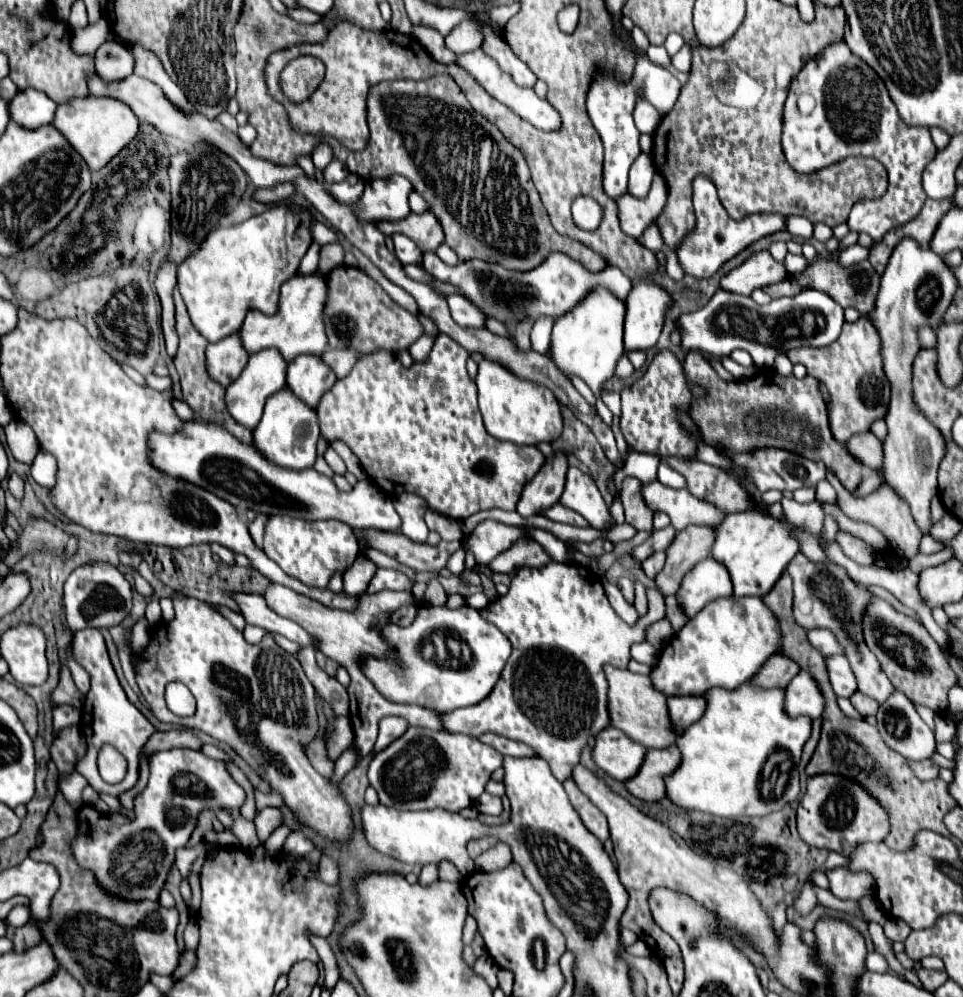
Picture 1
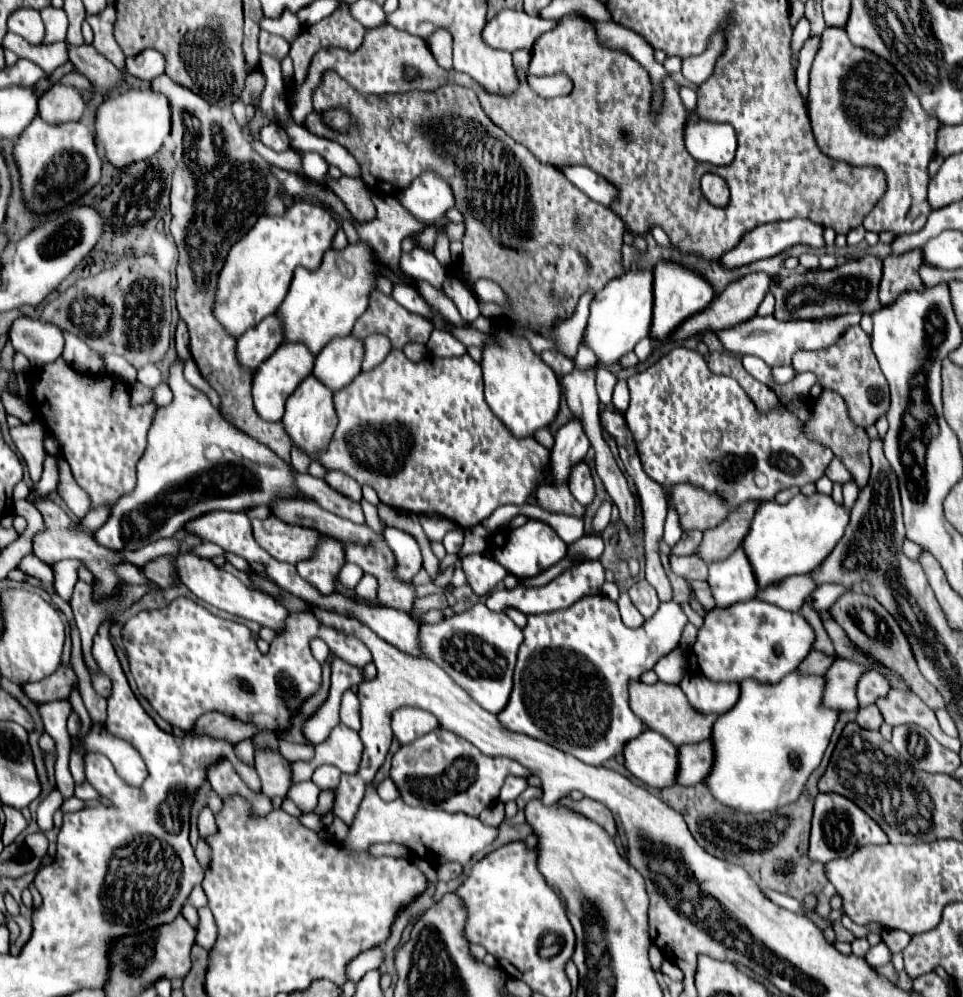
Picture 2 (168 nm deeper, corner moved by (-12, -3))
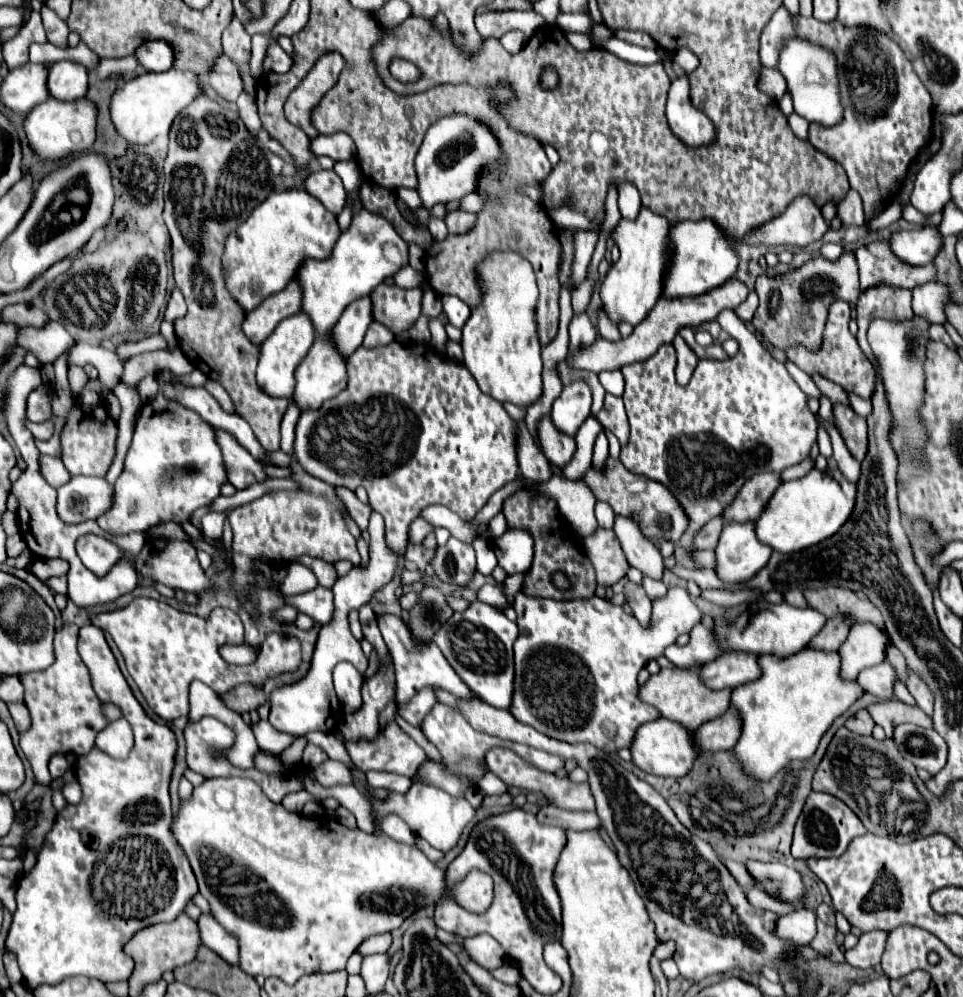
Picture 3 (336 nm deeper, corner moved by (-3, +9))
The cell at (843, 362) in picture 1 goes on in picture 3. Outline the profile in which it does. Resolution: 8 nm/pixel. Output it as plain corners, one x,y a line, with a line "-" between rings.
836,300
830,304
828,308
828,322
826,322
826,330
824,330
824,342
820,346
820,350
810,352
804,346
792,346
786,350
788,358
802,368
806,374
820,374
836,384
840,384
846,392
854,392
862,398
870,398
874,392
874,368
870,364
870,360
866,360
866,356
862,354
856,338
850,334
848,330
848,322
850,322
850,306
848,302

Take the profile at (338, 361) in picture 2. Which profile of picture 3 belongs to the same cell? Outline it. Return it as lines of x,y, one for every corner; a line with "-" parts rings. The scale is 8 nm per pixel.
362,296
360,300
354,300
340,320
336,322
332,330
332,342
336,344
338,352
348,358
360,344
362,338
372,324
372,300
370,296

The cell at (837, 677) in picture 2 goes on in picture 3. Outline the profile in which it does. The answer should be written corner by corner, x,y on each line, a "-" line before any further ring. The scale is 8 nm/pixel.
854,624
848,640
838,650
842,656
842,676
854,680
860,670
880,664
888,644
892,644
892,638
882,628
876,628
876,624

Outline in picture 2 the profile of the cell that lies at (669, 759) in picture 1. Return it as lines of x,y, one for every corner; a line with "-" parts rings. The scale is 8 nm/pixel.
703,740
699,744
687,744
679,748
679,768
677,782
679,786
689,786
701,782
713,764
713,746
711,740

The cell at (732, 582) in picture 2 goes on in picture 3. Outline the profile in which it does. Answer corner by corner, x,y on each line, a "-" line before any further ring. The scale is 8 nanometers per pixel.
728,522
716,548
716,574
726,584
750,580
768,564
772,548
760,544
754,522

